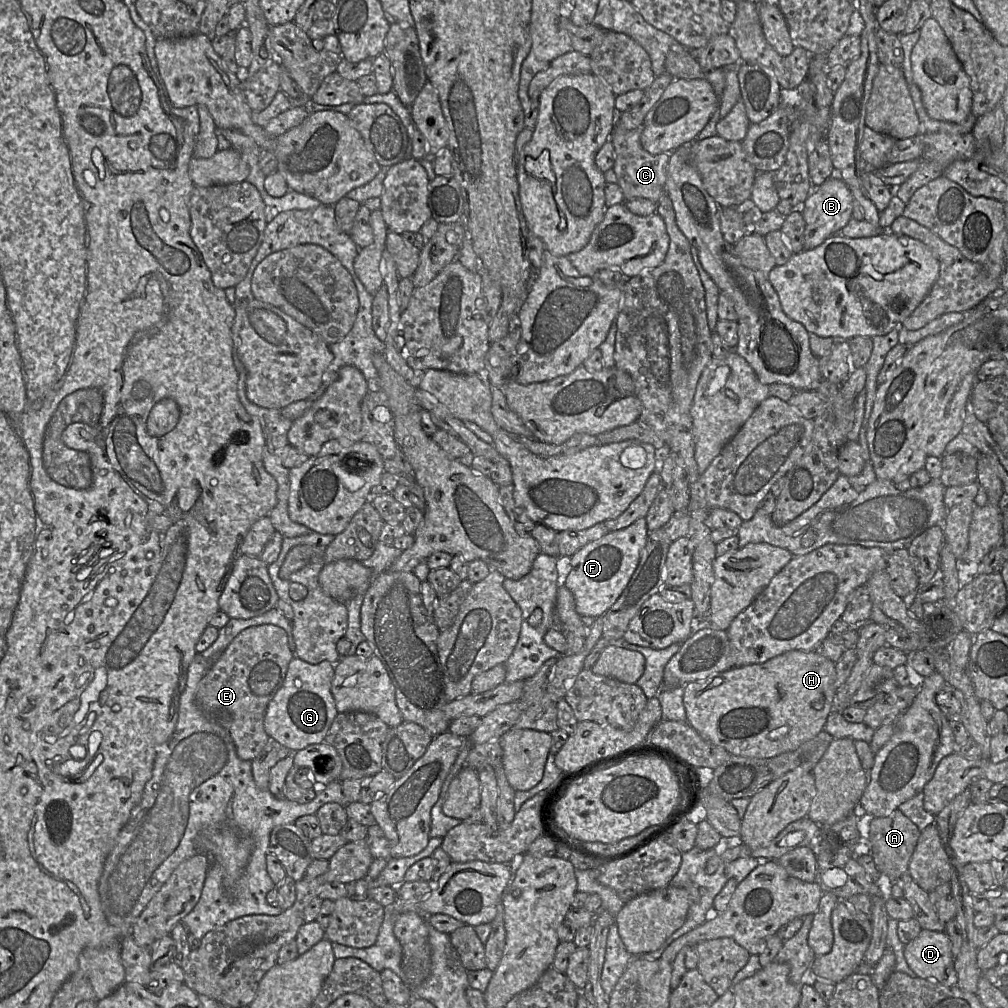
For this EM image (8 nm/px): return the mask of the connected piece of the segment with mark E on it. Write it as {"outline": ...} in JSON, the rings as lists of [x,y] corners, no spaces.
{"outline":[[[272,624],[252,626],[244,629],[233,639],[201,679],[196,702],[207,719],[229,732],[240,759],[254,760],[269,741],[270,737],[264,729],[266,709],[282,687],[289,663],[294,657],[295,654],[289,649],[287,633],[281,627]]]}

